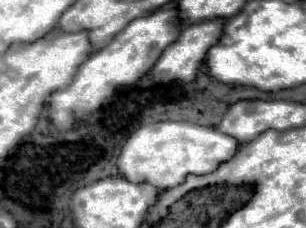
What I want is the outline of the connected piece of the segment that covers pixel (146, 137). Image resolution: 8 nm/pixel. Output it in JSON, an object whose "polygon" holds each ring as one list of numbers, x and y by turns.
{"polygon":[[153,122,139,126,123,144,117,158,117,168,129,182,149,182,157,190,179,186,187,174,209,174,223,162,233,158,237,140,211,126,191,122]]}

